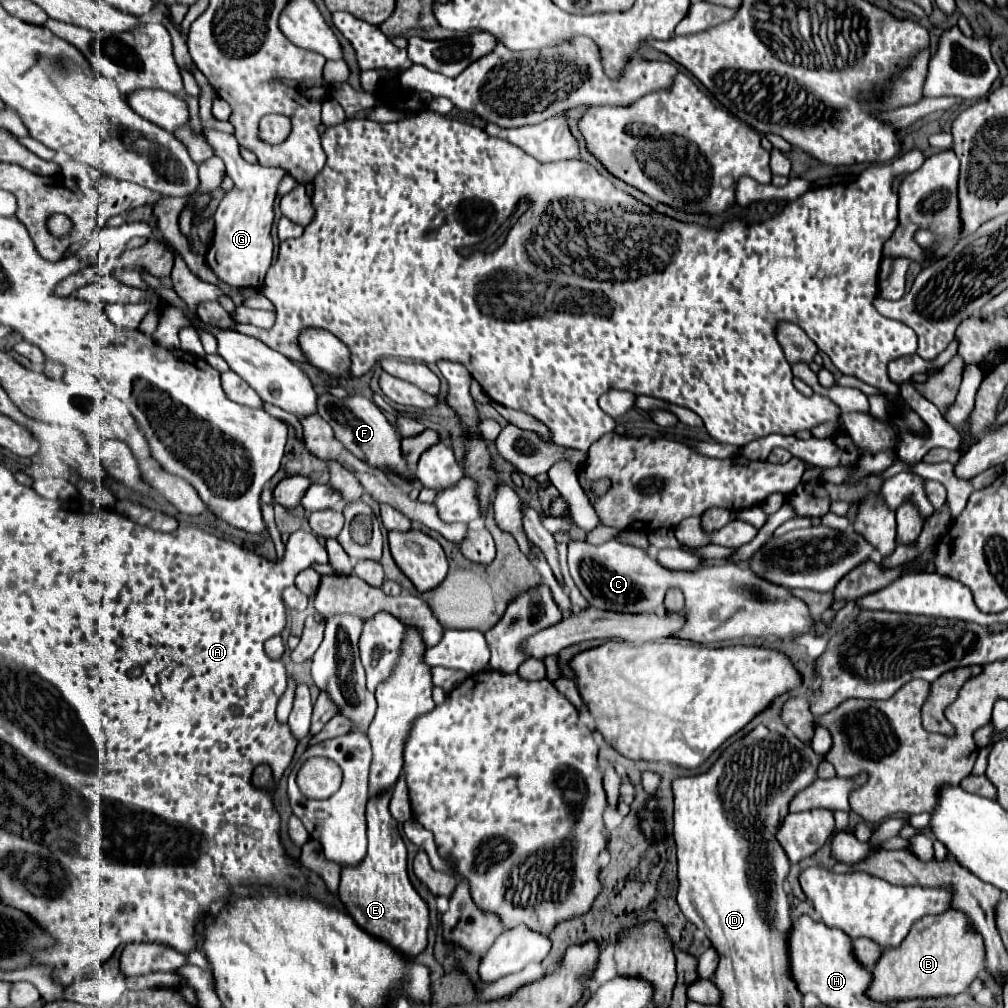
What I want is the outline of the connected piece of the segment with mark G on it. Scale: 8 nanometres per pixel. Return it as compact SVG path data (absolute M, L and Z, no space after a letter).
M213 129L203 131L209 139L211 147L215 149L215 155L223 159L227 167L227 175L233 179L233 189L225 195L225 199L219 203L213 219L215 219L215 231L213 231L213 243L207 249L205 261L211 267L211 271L231 287L253 287L261 289L265 273L273 259L273 239L271 239L271 225L273 225L273 201L275 201L275 189L279 181L285 177L285 171L279 171L277 167L259 167L247 163L239 155L239 143L235 135L219 133Z

